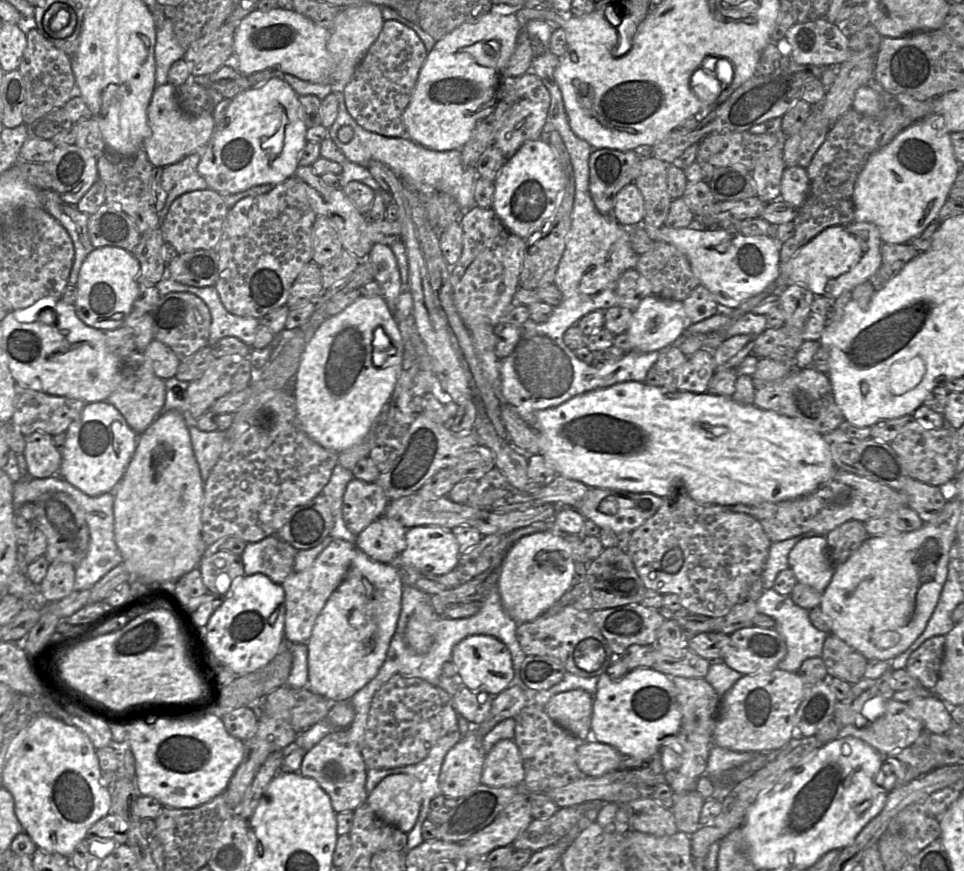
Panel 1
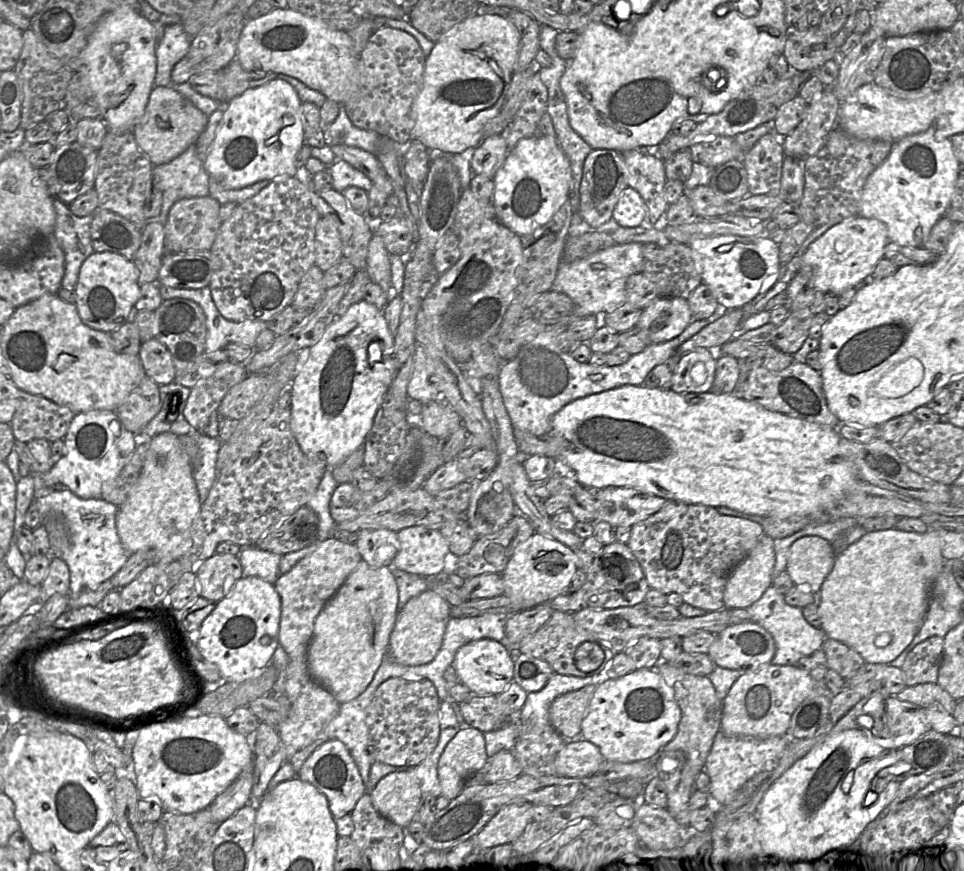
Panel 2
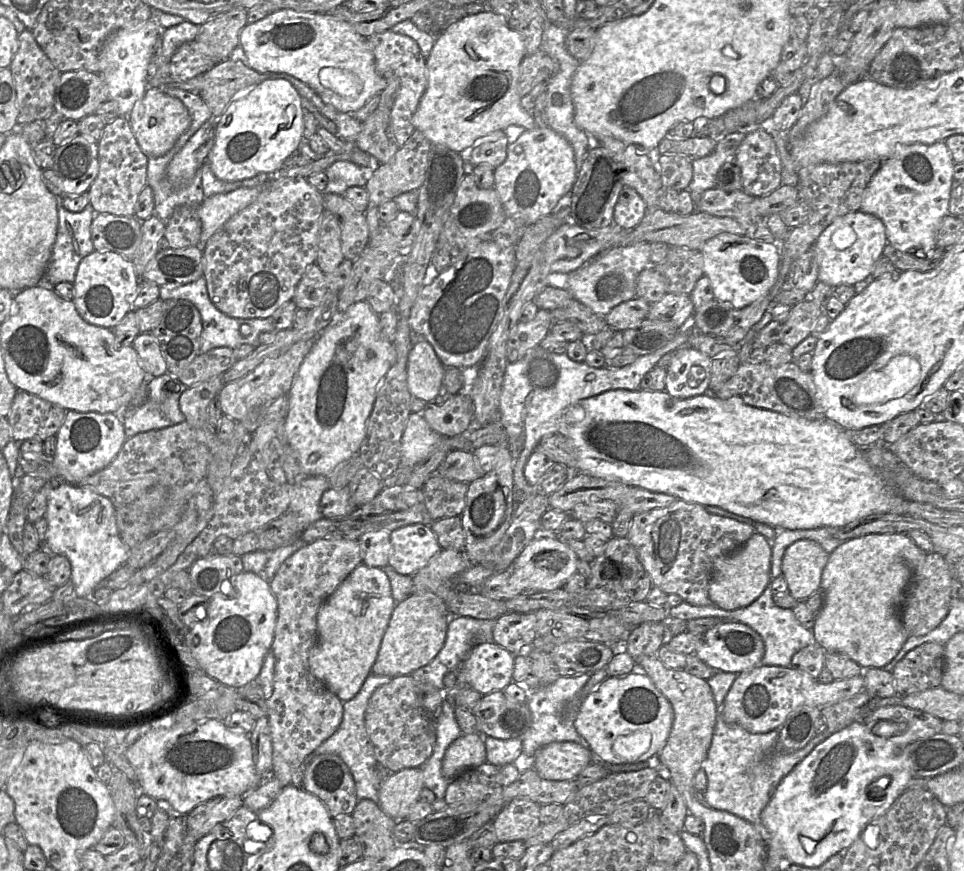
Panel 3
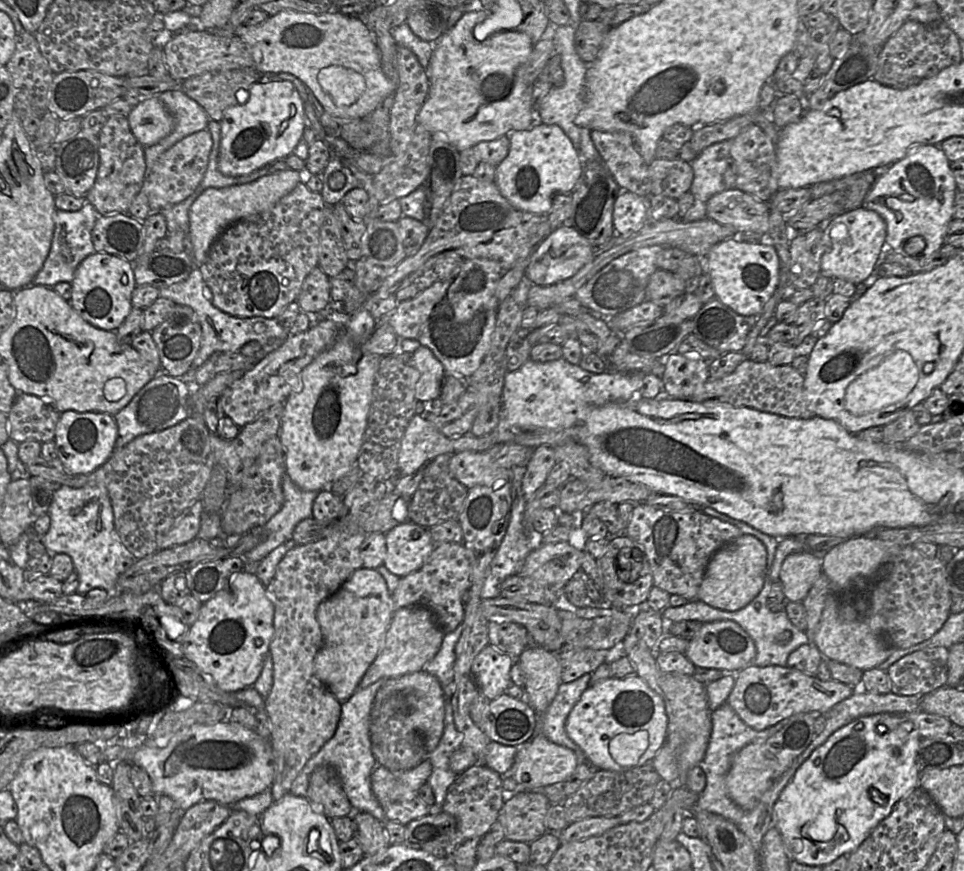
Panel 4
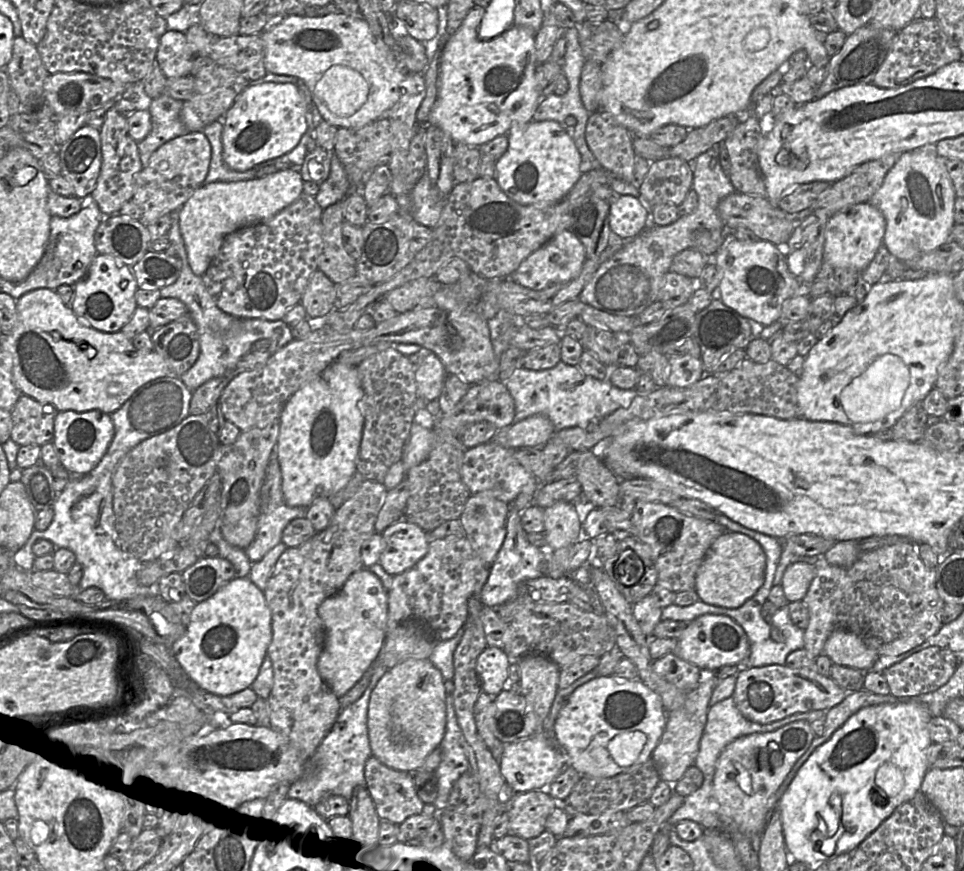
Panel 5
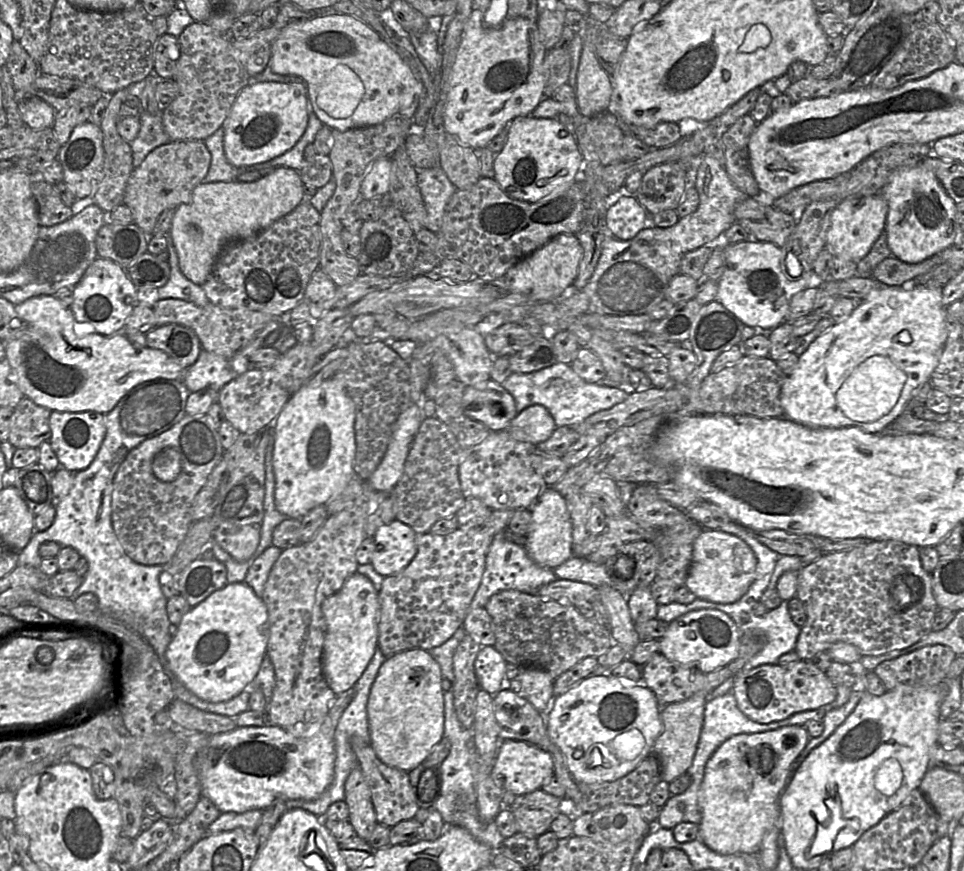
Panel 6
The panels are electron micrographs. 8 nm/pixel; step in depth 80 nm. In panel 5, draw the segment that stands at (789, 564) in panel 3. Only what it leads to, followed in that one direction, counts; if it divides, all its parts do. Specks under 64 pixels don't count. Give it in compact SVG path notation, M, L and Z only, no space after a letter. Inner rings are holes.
M795 562L785 569L780 585L788 602L805 597L815 573L816 567L807 562Z

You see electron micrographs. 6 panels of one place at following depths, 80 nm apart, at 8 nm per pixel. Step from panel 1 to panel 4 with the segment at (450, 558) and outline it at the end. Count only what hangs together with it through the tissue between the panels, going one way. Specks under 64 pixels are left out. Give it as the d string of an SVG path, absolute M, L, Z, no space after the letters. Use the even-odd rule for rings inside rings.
M406 522L385 533L386 555L383 565L394 575L403 577L419 569L435 543L429 528Z

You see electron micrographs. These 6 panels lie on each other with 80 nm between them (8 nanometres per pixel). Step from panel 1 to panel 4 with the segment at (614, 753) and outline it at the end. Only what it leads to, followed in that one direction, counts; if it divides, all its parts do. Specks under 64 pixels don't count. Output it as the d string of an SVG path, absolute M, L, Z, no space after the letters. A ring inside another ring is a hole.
M540 731L531 740L516 747L518 747L518 751L509 774L518 783L519 789L525 789L526 791L539 791L555 783L563 783L575 772L579 764L574 751L555 744Z

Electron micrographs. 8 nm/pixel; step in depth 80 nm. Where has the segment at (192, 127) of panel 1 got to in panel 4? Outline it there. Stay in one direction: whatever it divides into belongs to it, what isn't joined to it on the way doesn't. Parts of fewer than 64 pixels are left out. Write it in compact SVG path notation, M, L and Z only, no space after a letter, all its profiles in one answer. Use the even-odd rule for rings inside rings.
M149 97L128 115L130 129L143 147L152 146L168 136L174 128L174 118L158 97Z

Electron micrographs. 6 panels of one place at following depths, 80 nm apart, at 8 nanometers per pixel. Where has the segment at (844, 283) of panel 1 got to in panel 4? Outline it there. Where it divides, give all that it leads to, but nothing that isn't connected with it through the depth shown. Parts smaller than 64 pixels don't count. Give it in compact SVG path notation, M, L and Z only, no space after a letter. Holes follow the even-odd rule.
M859 207L834 216L823 232L821 272L831 278L842 278L854 285L863 283L873 272L886 238L886 223L875 211Z

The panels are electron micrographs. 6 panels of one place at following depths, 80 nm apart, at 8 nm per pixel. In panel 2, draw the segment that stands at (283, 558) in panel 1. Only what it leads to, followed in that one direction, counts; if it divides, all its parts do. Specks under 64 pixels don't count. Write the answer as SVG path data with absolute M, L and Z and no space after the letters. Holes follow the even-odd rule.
M255 546L243 547L238 555L244 577L259 577L274 584L279 575L281 555Z

